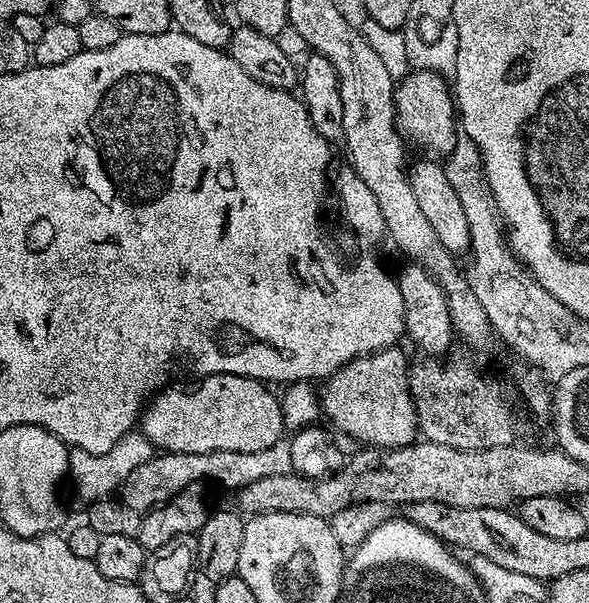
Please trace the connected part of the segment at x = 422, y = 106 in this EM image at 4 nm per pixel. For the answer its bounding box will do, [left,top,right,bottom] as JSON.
[394,71,460,158]

